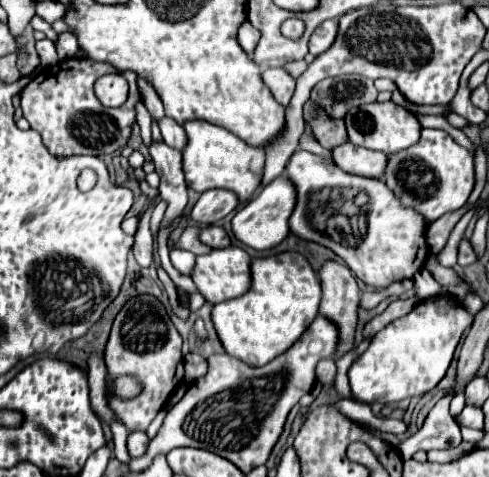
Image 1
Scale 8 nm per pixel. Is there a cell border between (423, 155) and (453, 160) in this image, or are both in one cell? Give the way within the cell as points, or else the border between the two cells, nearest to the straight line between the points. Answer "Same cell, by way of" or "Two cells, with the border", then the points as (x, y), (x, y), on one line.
Same cell, by way of (438, 161)

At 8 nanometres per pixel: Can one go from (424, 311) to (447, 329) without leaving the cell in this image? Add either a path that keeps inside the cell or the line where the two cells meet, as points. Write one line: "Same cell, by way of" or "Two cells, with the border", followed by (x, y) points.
Same cell, by way of (436, 319)

